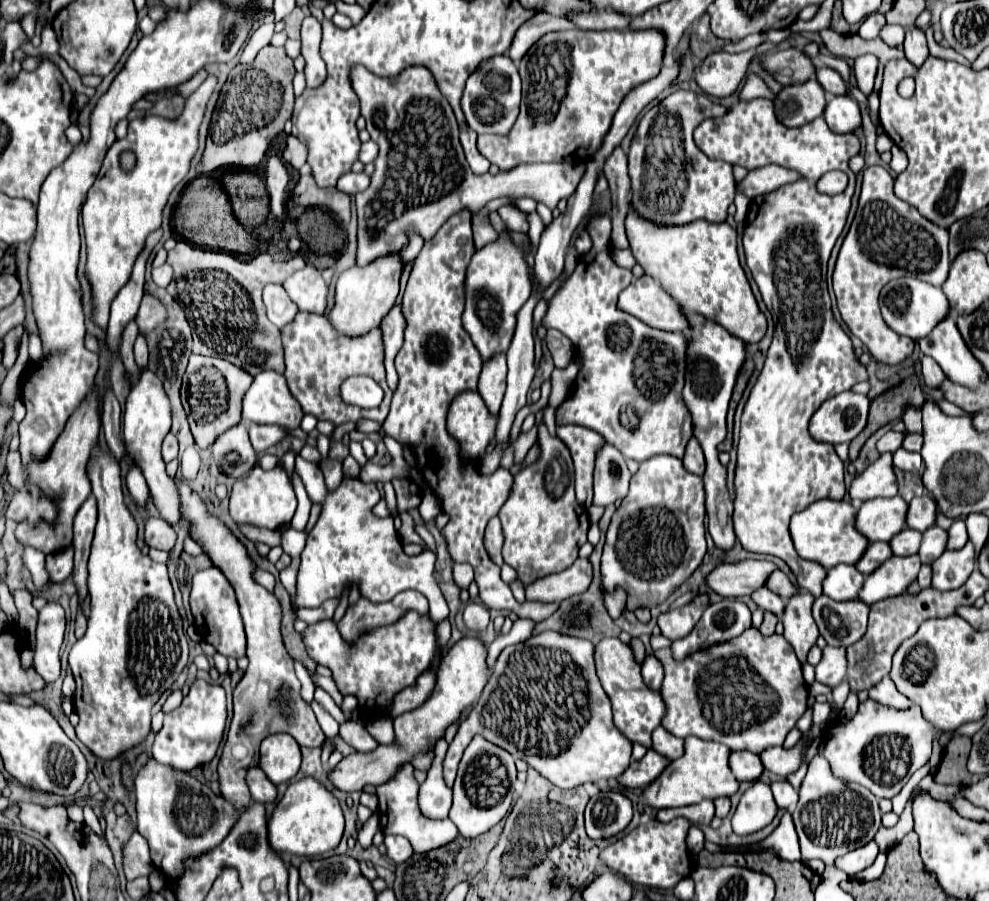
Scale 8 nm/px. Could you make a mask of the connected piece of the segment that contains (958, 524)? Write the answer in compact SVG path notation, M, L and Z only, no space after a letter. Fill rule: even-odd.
M955 520L949 528L949 546L947 548L961 548L967 542L967 526L965 520Z

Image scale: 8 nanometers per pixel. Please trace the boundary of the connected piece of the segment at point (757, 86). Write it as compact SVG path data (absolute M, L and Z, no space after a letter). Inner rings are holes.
M749 74L743 90L741 90L741 100L751 100L751 98L769 98L774 100L776 95L765 86L765 82L757 74Z

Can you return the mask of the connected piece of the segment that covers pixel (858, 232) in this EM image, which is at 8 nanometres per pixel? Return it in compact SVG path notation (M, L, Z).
M869 166L863 172L859 208L843 240L833 272L833 292L843 322L869 348L869 354L889 366L913 356L915 342L895 334L879 312L881 288L903 276L919 278L941 286L949 272L949 230L923 218L917 208L899 200L893 192L893 178L883 166Z

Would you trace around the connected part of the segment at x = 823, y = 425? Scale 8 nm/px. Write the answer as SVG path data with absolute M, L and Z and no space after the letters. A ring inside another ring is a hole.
M841 392L835 398L823 402L813 414L809 432L815 440L841 444L851 442L865 426L871 400L865 394Z

